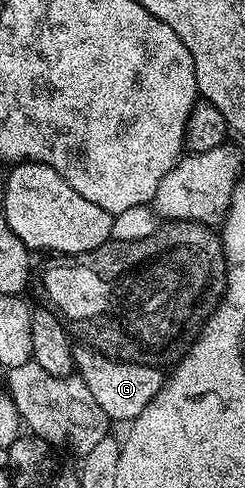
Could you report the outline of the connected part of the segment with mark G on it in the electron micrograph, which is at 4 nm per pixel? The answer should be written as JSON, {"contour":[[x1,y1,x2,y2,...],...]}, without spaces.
{"contour":[[89,346,73,349,73,367,77,375,82,377,85,386,92,390,96,403,104,410,112,422,126,420,132,422,160,394,164,383,164,372,160,368,149,368,143,364,124,364,120,360,111,360,102,352]]}

